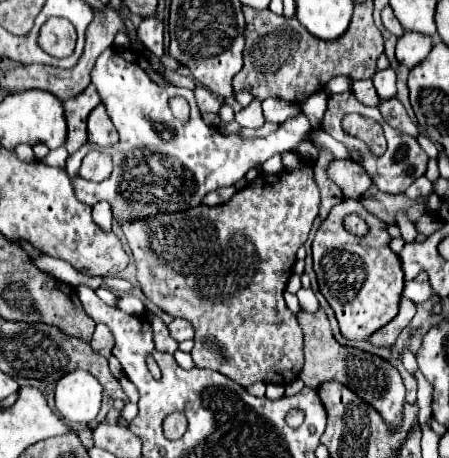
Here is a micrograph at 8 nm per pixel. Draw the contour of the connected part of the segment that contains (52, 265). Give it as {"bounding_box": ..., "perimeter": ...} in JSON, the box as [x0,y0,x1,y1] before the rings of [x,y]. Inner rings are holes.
{"bounding_box":[33,255,103,289],"perimeter":[[[47,255],[37,257],[37,259],[33,259],[33,261],[35,261],[35,265],[37,265],[41,271],[53,275],[55,279],[59,279],[59,281],[63,281],[63,283],[67,283],[67,285],[73,285],[73,287],[77,287],[77,285],[89,285],[91,289],[97,289],[97,287],[103,285],[103,279],[101,279],[101,277],[89,277],[89,275],[77,273],[77,269],[73,269],[73,267],[71,267],[69,263],[65,263],[65,261],[59,261],[59,259],[53,259],[53,257],[47,257]]]}

